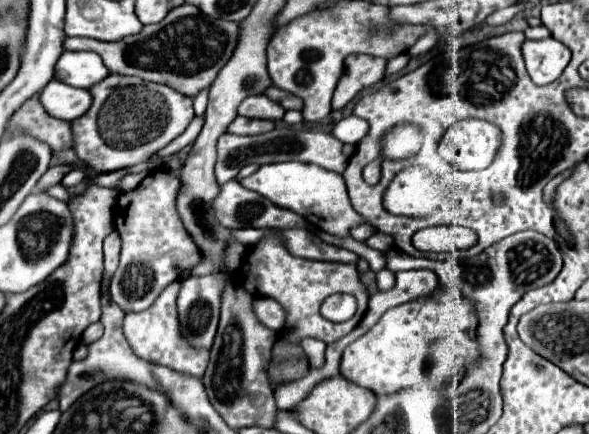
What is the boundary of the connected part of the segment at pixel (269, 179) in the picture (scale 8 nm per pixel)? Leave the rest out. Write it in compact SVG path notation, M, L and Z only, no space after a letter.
M287 161L280 163L265 164L252 175L240 181L246 189L256 191L270 199L278 207L286 207L298 215L302 215L308 223L312 223L318 229L324 229L332 235L348 235L350 229L358 223L364 223L360 215L352 209L346 185L340 173L326 171L322 167L300 163L300 161Z

